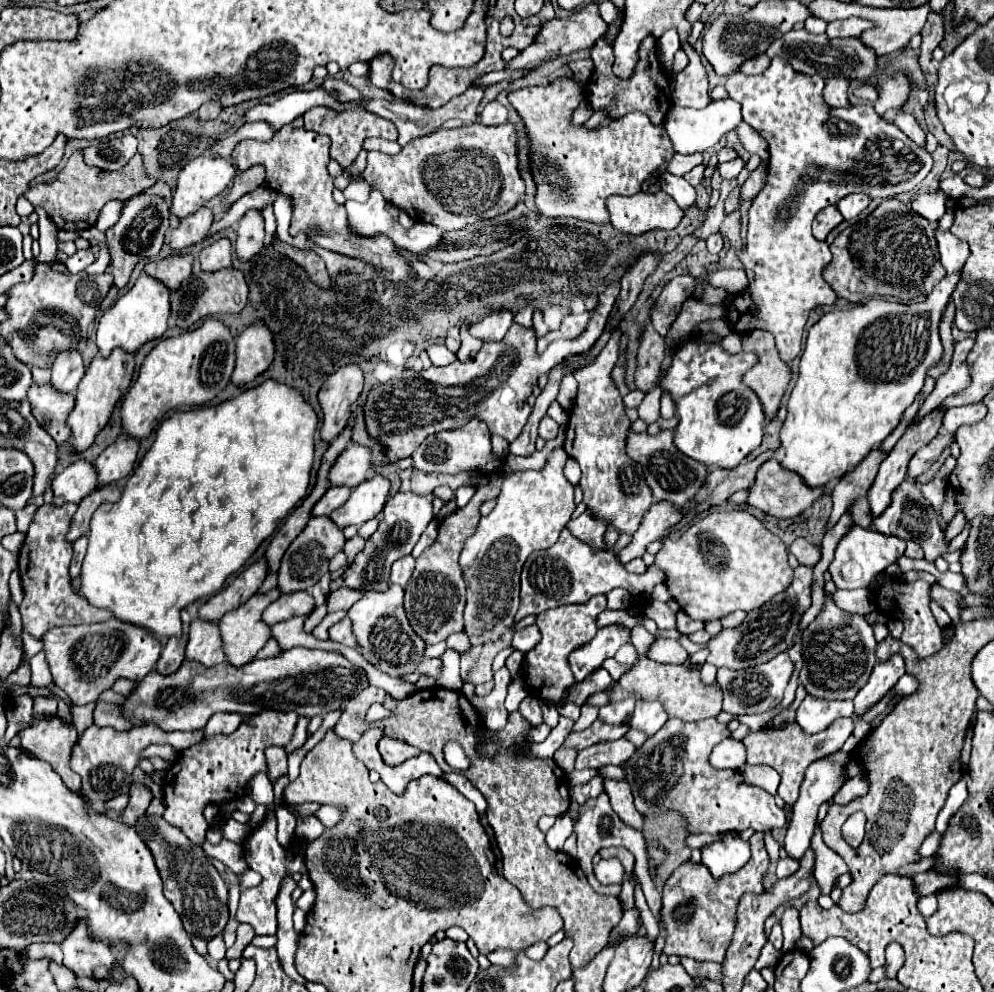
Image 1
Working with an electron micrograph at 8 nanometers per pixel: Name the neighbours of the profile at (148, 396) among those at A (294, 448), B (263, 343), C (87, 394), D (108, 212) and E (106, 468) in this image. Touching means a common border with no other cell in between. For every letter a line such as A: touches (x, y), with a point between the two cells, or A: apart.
A: touches (175, 411)
B: touches (235, 359)
C: touches (126, 391)
D: apart
E: touches (130, 436)

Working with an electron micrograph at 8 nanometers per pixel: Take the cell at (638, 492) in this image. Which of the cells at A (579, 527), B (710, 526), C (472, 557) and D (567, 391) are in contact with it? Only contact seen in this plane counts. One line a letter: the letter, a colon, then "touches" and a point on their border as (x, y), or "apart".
A: touches (598, 517)
B: apart
C: touches (565, 451)
D: touches (576, 391)

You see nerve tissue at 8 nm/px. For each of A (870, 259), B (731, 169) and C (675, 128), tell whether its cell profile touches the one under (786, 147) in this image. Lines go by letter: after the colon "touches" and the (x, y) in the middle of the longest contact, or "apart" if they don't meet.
A: touches (824, 276)
B: apart
C: touches (739, 106)

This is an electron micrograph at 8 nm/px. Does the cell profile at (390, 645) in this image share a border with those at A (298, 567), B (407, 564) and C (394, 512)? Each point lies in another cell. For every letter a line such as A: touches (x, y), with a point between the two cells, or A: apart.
A: apart
B: touches (397, 584)
C: touches (378, 591)

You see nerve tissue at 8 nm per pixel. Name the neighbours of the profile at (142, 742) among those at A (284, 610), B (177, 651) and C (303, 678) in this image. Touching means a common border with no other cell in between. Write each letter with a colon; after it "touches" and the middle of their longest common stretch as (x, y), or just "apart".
A: apart
B: apart
C: touches (167, 731)

